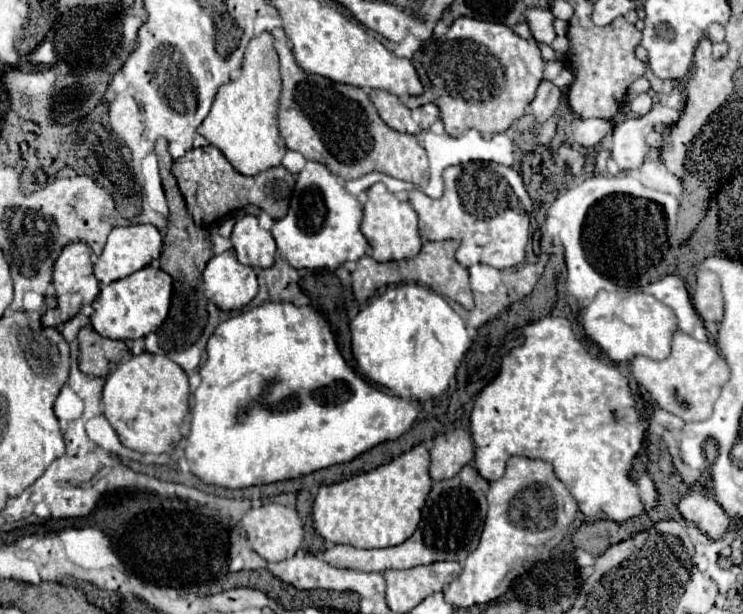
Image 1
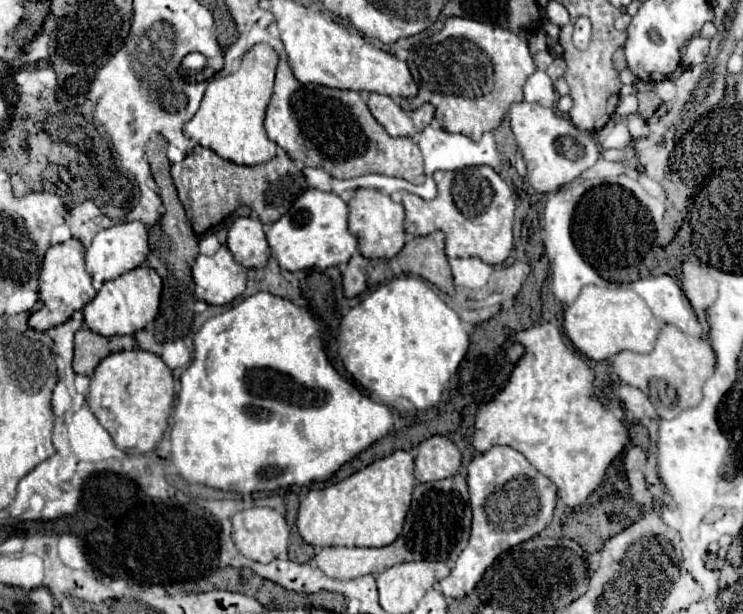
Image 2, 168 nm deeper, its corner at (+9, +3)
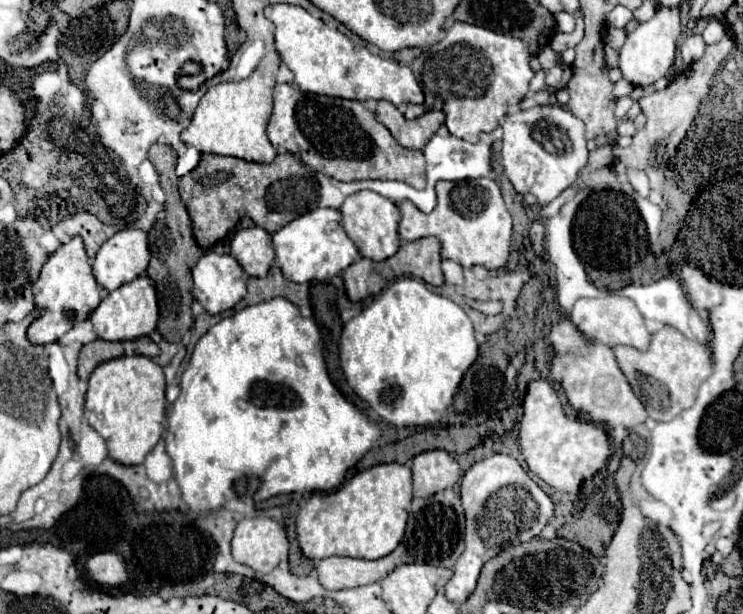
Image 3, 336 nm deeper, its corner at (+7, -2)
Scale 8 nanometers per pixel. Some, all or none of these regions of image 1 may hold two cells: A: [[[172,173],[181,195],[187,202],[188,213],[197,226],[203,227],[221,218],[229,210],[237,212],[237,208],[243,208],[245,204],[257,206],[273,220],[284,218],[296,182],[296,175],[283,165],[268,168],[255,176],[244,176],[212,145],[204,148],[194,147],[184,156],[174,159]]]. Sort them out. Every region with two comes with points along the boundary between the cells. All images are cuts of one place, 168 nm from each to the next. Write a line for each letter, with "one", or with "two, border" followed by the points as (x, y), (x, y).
A: one

